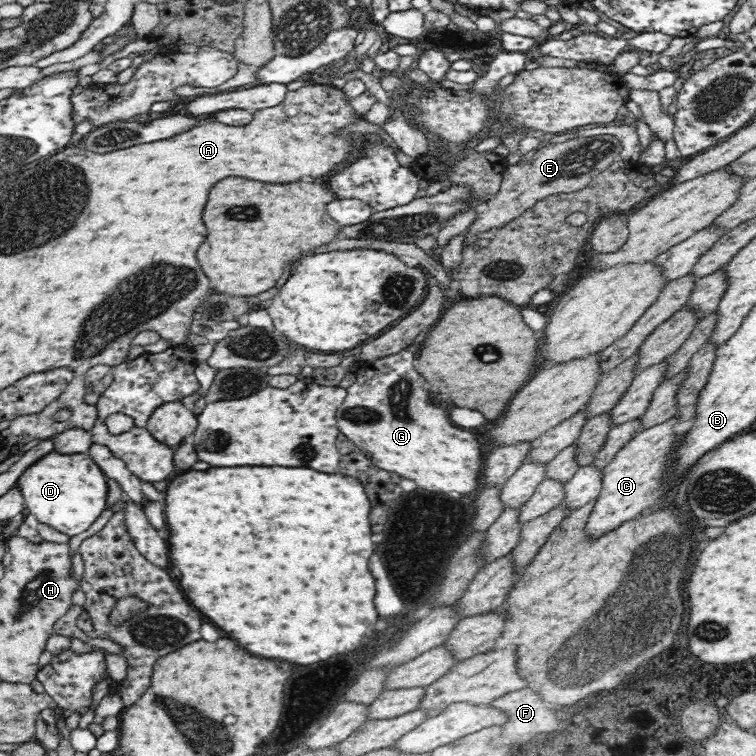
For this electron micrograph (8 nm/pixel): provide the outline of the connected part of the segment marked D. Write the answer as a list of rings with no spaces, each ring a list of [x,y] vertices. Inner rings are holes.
[[[56,450],[41,457],[18,476],[14,487],[22,493],[26,513],[32,513],[40,522],[56,528],[69,537],[90,528],[90,524],[104,512],[108,496],[107,478],[87,453],[62,454]]]

